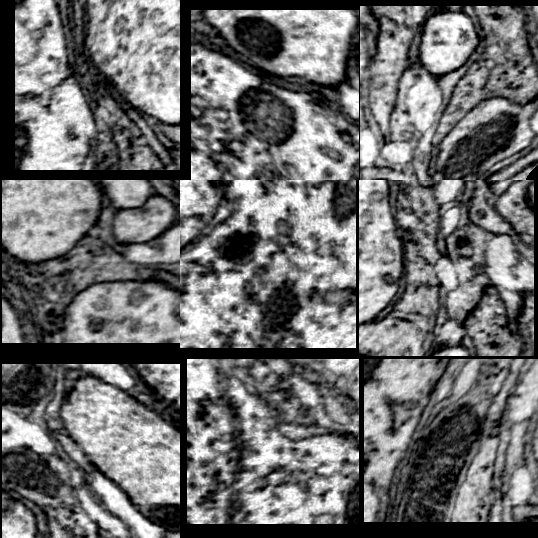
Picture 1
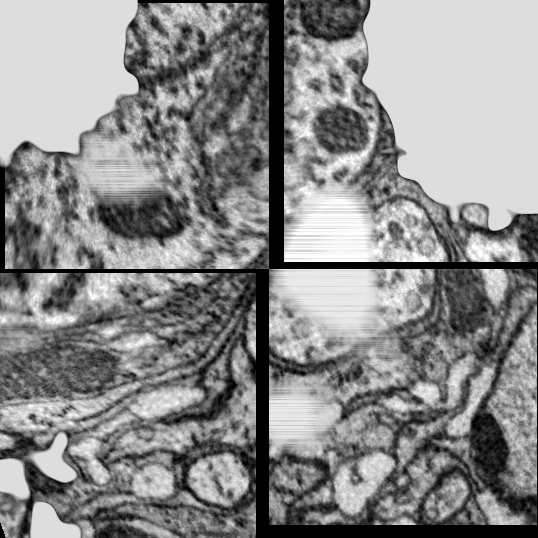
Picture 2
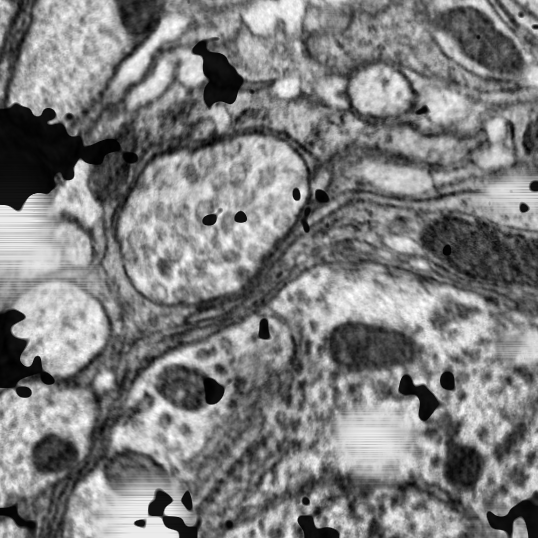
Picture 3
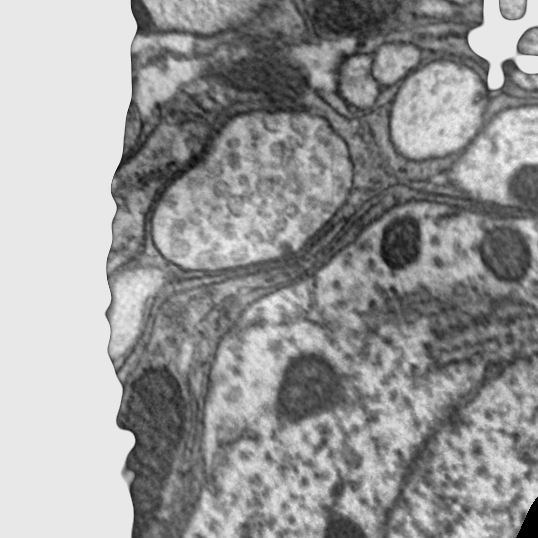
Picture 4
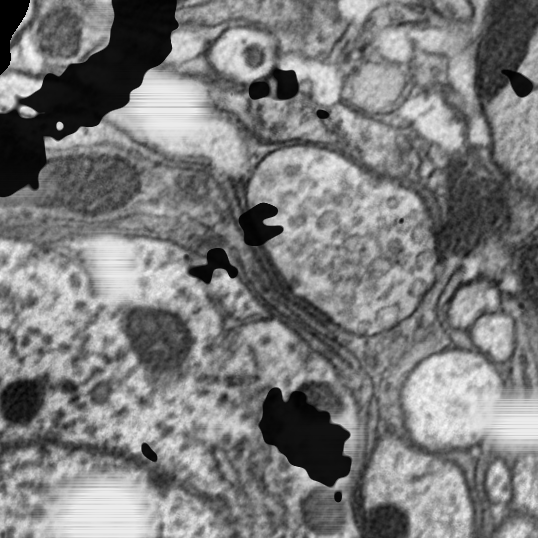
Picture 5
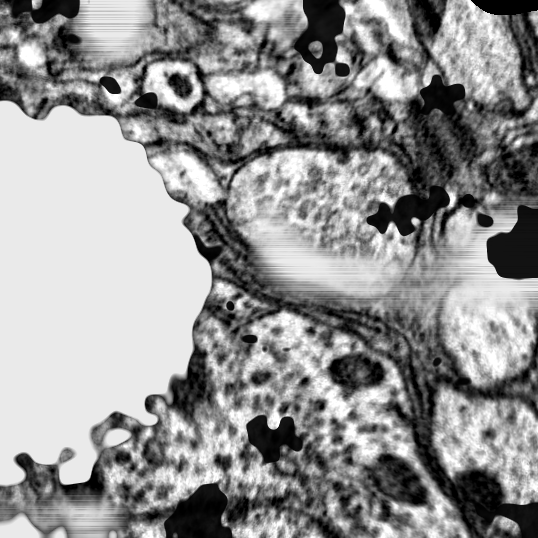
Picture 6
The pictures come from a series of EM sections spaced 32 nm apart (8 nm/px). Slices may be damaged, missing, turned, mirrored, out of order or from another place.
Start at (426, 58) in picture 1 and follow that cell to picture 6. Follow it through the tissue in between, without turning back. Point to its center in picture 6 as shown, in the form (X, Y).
(174, 84)

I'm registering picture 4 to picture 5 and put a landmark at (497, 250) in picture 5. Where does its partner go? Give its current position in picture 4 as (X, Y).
(310, 50)

